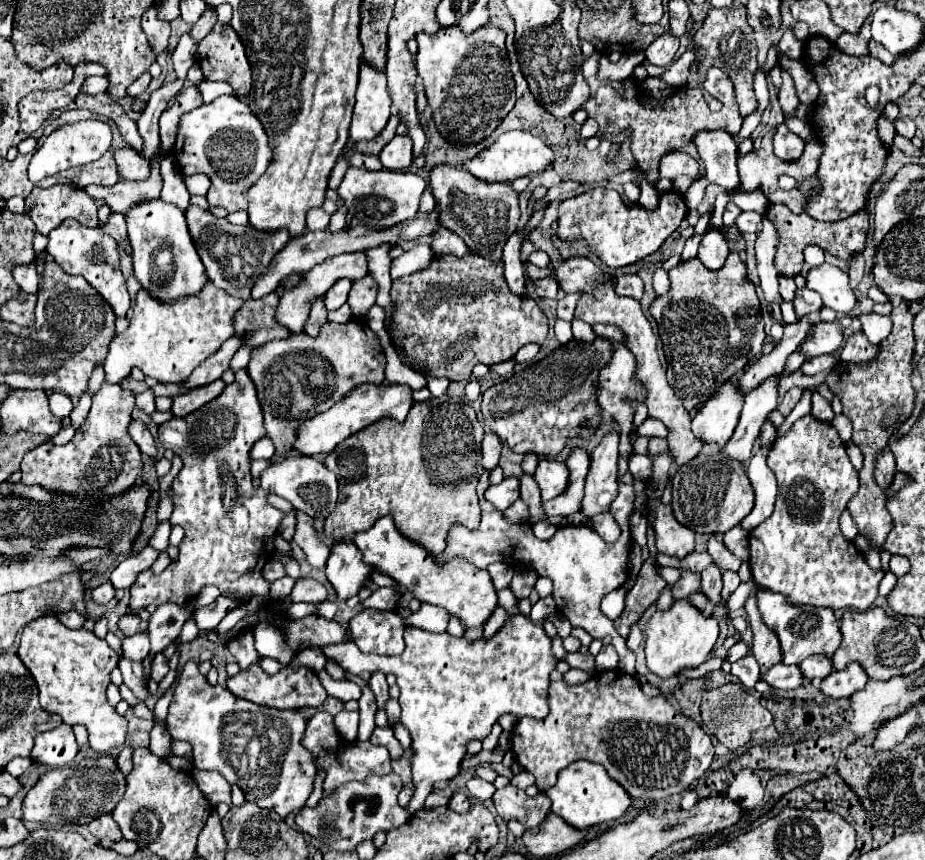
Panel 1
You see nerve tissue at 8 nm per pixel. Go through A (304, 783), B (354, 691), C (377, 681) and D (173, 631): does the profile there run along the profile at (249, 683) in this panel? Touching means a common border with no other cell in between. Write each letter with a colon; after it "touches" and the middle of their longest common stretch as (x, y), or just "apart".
A: touches (259, 703)
B: touches (322, 685)
C: apart
D: apart

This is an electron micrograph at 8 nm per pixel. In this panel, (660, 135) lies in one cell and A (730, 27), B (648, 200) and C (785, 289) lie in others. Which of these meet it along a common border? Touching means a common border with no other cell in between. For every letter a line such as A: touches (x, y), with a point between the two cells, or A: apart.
A: touches (738, 108)
B: touches (648, 181)
C: apart

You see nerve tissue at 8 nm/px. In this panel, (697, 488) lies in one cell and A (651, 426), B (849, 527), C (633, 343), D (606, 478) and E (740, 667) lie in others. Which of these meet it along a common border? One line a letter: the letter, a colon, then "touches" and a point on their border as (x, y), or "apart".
A: apart
B: apart
C: touches (689, 461)
D: apart
E: apart

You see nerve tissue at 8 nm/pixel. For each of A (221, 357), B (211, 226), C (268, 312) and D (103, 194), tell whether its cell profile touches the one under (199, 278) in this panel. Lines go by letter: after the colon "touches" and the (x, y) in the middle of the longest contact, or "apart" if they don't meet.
A: apart
B: touches (194, 246)
C: apart
D: touches (140, 202)

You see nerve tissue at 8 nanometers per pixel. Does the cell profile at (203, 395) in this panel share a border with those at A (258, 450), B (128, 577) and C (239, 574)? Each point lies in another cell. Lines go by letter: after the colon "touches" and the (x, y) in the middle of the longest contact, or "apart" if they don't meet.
A: apart
B: apart
C: touches (202, 405)

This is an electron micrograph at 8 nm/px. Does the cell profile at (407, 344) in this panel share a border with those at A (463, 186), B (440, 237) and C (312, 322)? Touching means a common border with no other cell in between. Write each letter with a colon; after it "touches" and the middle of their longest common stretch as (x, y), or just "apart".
A: touches (485, 257)
B: touches (453, 254)
C: apart

